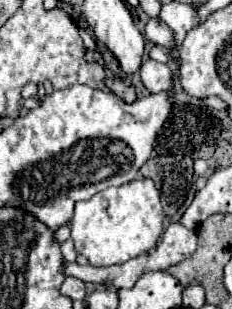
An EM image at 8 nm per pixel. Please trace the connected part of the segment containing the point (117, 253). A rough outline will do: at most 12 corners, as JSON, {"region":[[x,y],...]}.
{"region":[[151,179],[75,205],[71,239],[93,267],[149,253],[163,233]]}

